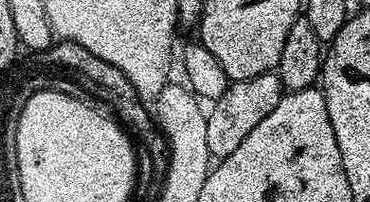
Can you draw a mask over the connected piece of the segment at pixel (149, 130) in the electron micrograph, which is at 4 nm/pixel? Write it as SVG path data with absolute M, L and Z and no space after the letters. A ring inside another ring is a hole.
M68 39L52 42L45 52L45 59L46 62L53 65L75 67L95 79L98 94L104 95L111 102L112 109L110 108L110 110L113 112L114 118L120 124L130 128L132 132L135 130L147 142L144 143L146 150L150 151L151 156L155 159L153 161L155 179L163 180L167 175L167 156L169 154L167 141L163 132L159 130L148 104L139 96L137 89L129 81L129 77L125 77L125 73L121 73L121 69L117 69L117 65L109 65L109 61L101 61L101 57L97 57L97 53L89 53L89 49L85 49L85 45L77 45Z

